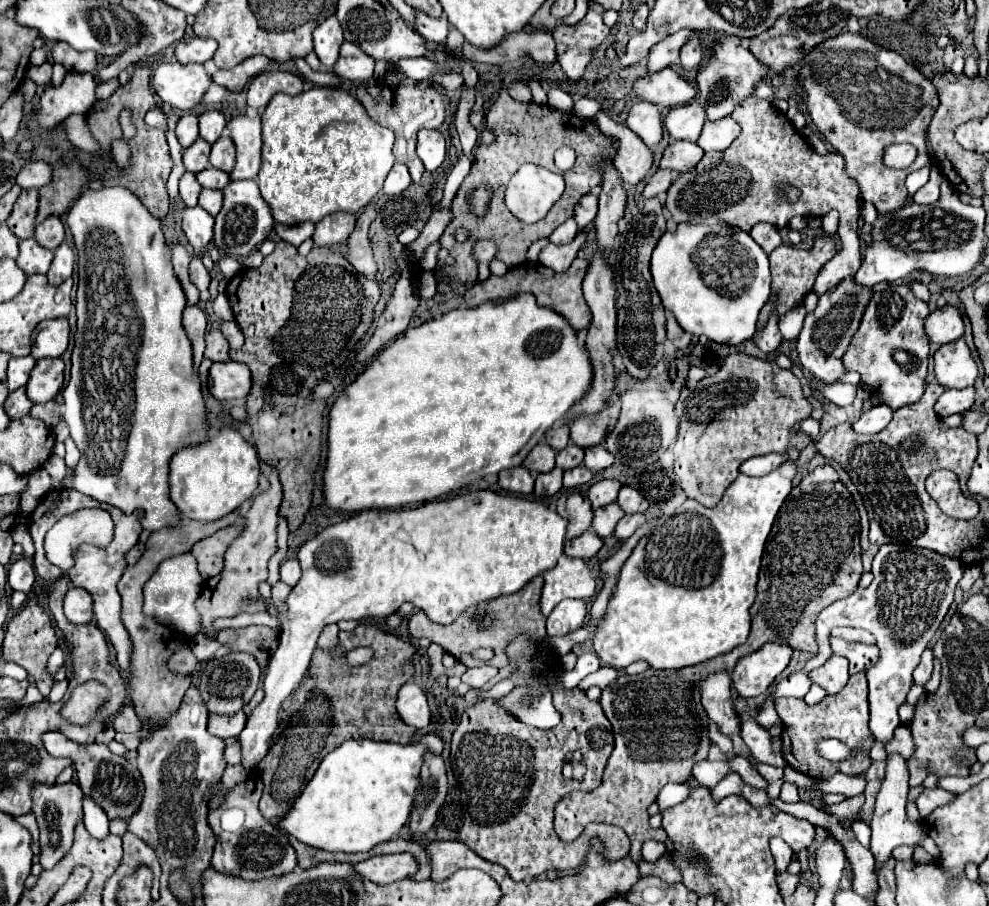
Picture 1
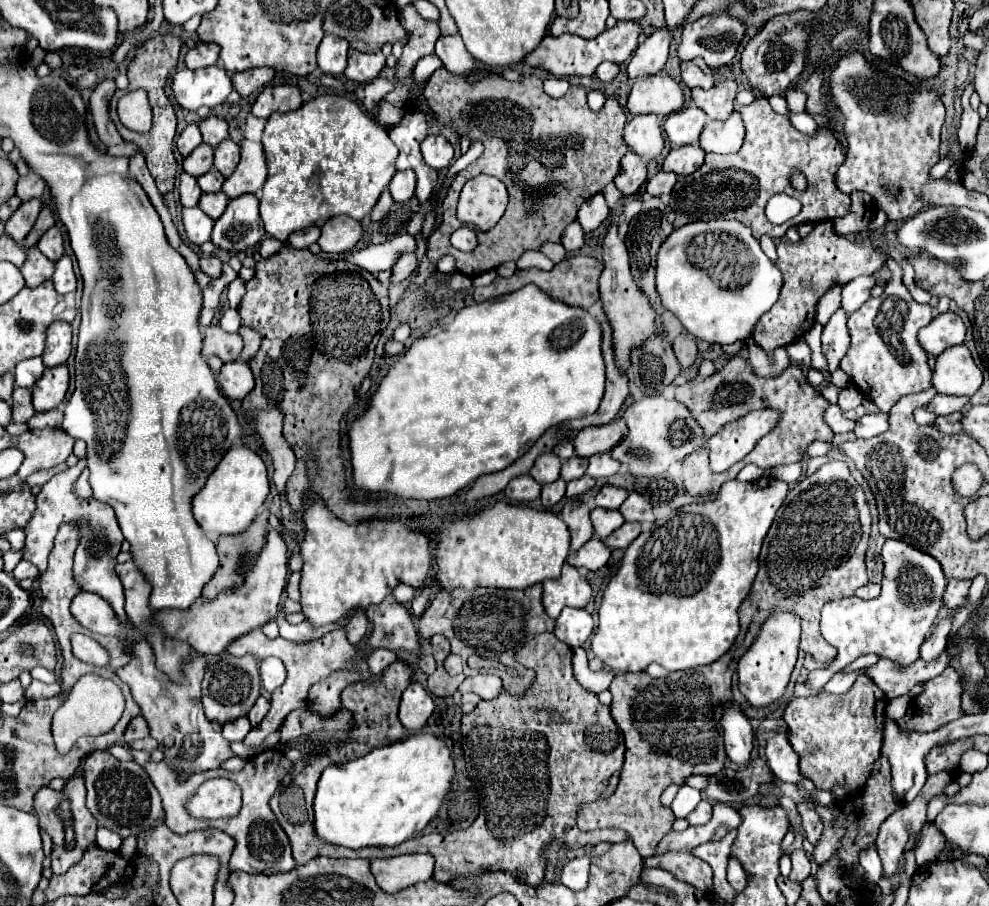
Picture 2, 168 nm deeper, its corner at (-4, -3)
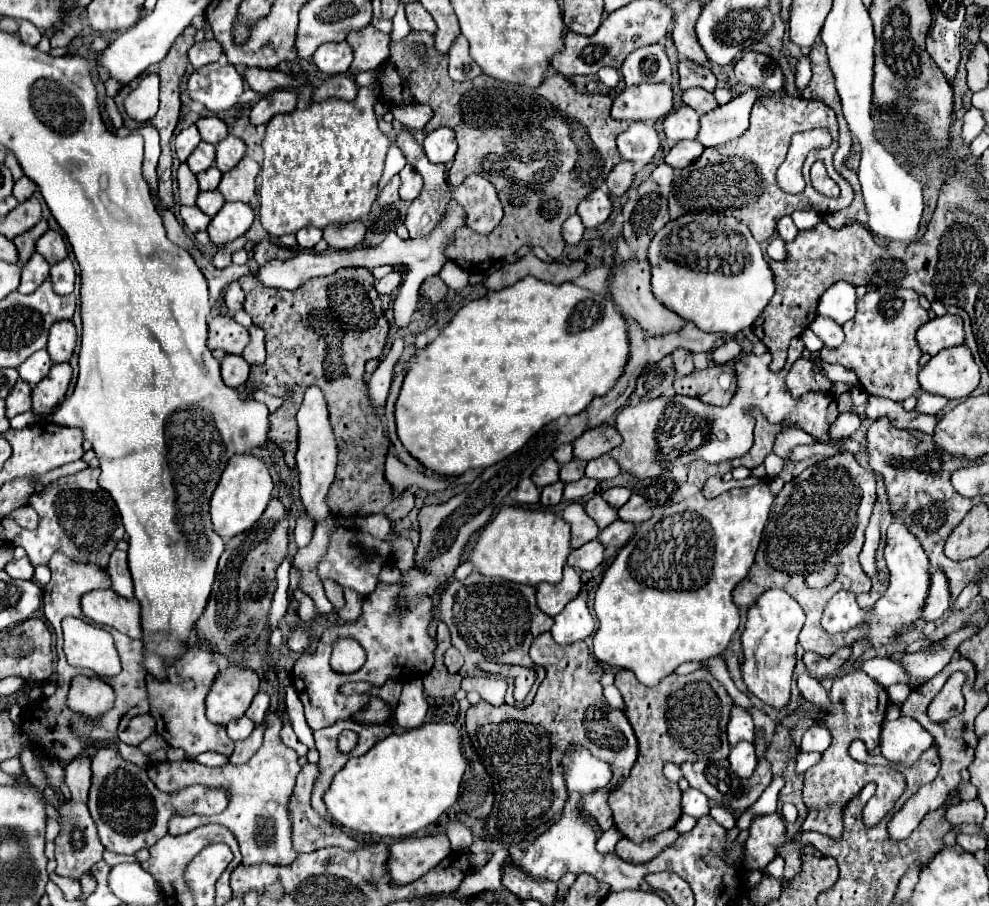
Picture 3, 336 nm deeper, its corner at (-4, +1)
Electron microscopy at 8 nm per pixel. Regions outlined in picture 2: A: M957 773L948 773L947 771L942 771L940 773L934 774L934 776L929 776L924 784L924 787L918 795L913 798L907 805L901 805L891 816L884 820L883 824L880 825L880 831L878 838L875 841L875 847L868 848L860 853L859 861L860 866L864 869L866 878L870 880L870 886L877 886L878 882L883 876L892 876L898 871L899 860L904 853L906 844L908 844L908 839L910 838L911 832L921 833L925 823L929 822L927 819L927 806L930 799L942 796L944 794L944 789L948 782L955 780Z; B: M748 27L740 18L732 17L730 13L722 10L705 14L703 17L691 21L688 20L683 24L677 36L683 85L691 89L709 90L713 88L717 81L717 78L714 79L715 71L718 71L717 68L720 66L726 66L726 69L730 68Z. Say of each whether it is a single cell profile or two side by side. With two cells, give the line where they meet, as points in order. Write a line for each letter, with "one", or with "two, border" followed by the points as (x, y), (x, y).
A: two, border (875, 846), (881, 861), (883, 874)
B: two, border (681, 61), (700, 57), (714, 71)

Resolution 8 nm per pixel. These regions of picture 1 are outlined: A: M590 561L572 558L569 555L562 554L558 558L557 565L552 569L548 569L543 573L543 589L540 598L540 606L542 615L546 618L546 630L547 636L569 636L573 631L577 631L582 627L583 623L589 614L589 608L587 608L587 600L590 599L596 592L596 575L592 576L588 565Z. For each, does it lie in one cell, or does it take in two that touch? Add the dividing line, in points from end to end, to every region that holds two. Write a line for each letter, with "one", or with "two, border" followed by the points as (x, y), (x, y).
A: two, border (586, 601), (580, 598), (564, 598), (546, 618)

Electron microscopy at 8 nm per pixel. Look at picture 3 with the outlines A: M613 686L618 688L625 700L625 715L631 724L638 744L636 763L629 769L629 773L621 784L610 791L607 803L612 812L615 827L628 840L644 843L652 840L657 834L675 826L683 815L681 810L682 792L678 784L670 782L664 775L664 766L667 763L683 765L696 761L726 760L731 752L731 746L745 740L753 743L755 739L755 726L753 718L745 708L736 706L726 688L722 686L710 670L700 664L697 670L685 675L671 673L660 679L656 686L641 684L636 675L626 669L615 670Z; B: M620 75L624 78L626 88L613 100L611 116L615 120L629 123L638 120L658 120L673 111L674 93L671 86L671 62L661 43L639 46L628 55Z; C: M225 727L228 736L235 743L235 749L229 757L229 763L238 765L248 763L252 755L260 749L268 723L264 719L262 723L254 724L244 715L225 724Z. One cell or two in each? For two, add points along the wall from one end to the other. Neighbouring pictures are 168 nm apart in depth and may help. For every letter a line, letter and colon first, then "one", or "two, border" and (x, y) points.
A: two, border (734, 704), (731, 707), (726, 727), (728, 742), (731, 745)
B: two, border (670, 83), (666, 81), (649, 81), (626, 87)
C: two, border (257, 724), (246, 737), (234, 742)

